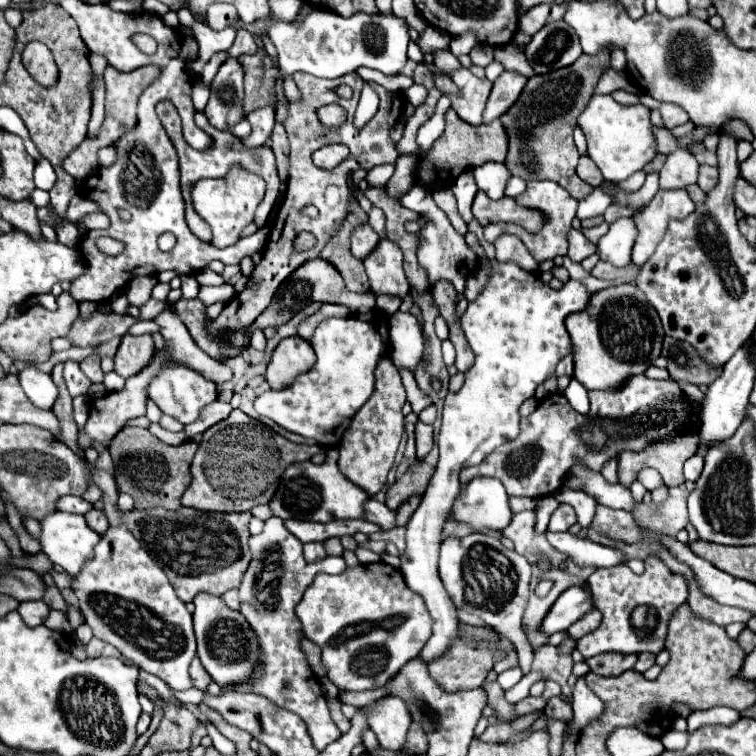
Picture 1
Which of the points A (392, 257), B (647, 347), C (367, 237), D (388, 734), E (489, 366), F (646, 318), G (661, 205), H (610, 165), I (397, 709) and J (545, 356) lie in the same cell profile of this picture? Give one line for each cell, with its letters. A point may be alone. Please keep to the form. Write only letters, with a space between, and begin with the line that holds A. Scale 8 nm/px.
A
B F
C
D I
E J
G
H

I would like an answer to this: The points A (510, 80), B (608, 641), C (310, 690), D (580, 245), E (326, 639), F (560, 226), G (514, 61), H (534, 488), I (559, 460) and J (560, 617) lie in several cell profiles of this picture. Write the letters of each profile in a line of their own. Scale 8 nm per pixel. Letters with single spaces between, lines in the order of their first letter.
A
B
C
D
E
F
G
H I
J

